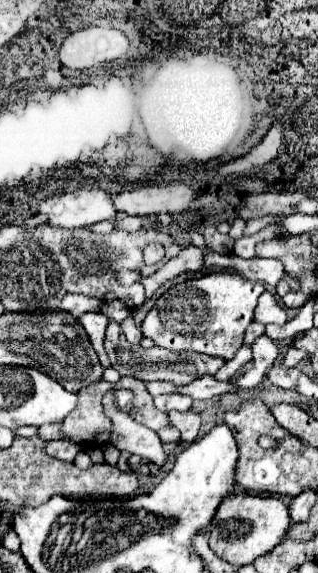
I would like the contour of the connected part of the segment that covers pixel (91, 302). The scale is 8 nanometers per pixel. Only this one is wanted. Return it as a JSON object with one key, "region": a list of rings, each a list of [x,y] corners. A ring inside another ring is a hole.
{"region":[[[66,293],[62,299],[62,309],[72,313],[74,317],[80,317],[86,311],[100,311],[102,301],[86,295],[76,295],[76,293]]]}

